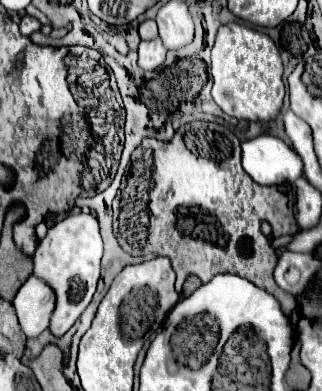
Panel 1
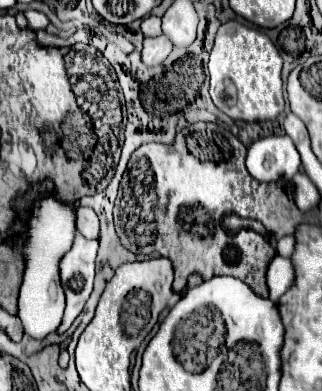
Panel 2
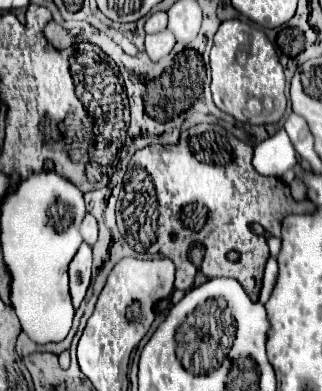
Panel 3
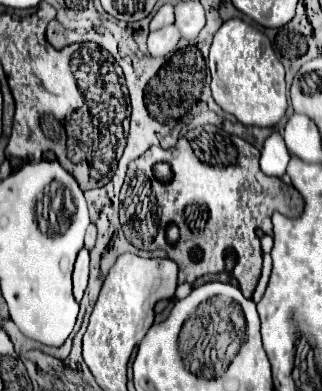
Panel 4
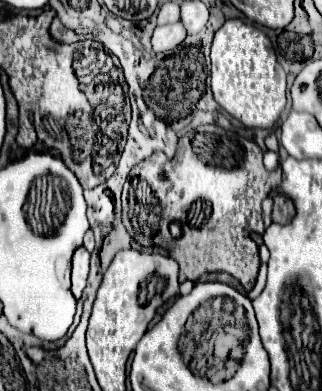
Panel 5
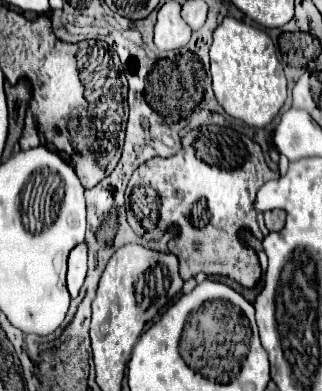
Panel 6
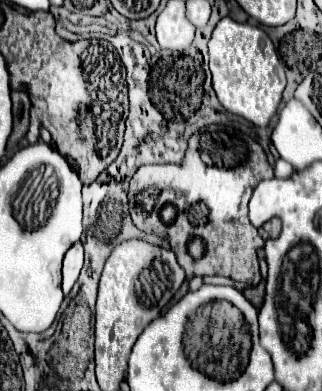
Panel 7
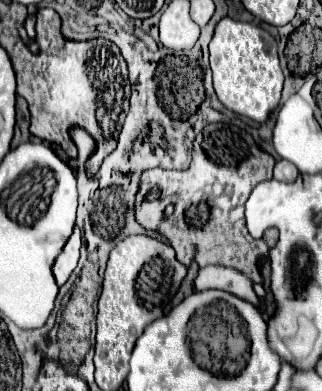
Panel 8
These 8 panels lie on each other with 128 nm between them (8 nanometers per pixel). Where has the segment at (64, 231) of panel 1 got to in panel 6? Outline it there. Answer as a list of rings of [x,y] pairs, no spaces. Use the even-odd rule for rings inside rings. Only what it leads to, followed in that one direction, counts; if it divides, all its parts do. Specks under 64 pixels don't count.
[[[78,244],[76,248],[72,248],[70,256],[68,256],[68,292],[72,298],[78,296],[80,286],[84,284],[86,278],[86,244]]]

